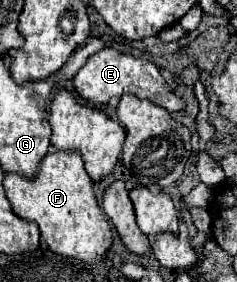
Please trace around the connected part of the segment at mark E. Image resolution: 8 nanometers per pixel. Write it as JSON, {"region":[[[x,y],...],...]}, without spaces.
{"region":[[[101,49],[93,57],[89,57],[87,63],[75,75],[73,87],[79,97],[83,97],[85,101],[95,103],[95,105],[105,105],[111,97],[121,97],[127,93],[127,95],[135,95],[139,99],[153,101],[155,105],[167,109],[169,113],[183,109],[183,101],[175,99],[175,93],[169,89],[169,85],[161,77],[157,65],[153,65],[147,59],[137,59],[137,57],[117,53],[113,49]]]}

